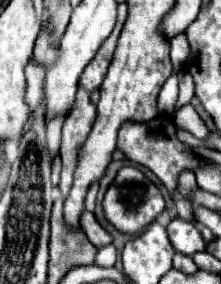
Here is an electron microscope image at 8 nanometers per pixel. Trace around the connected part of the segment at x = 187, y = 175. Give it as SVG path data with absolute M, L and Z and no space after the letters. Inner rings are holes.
M184 171L181 173L178 181L178 190L185 199L191 199L193 191L199 189L194 173Z

